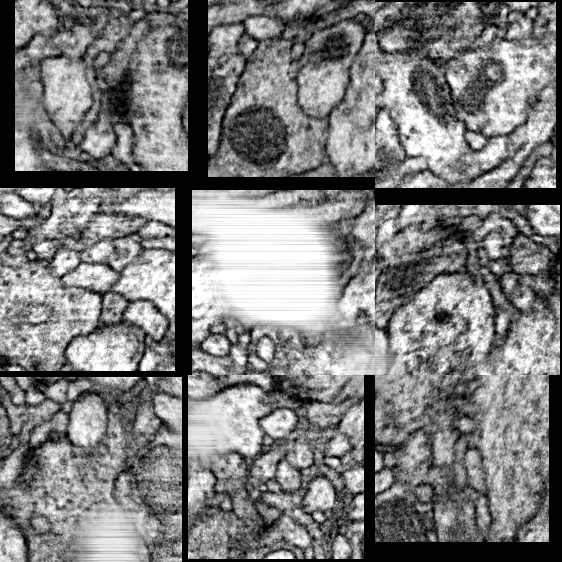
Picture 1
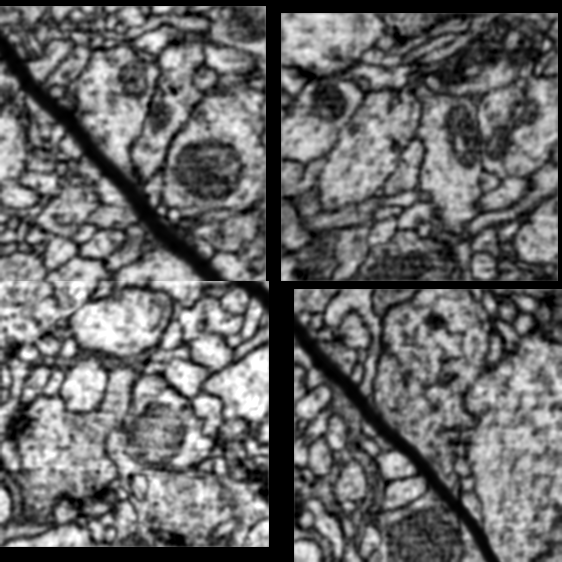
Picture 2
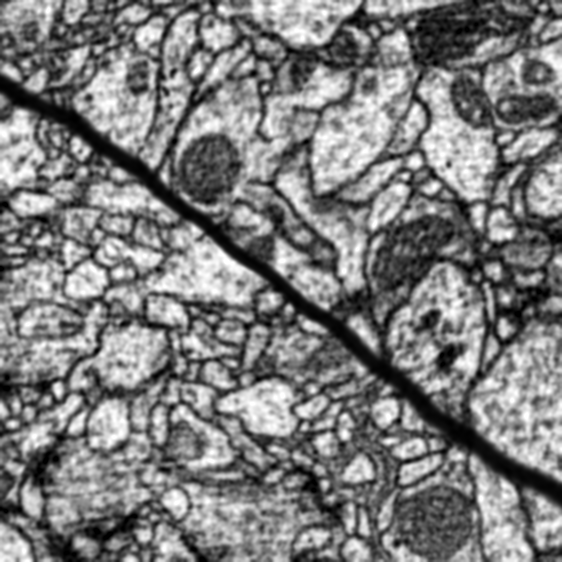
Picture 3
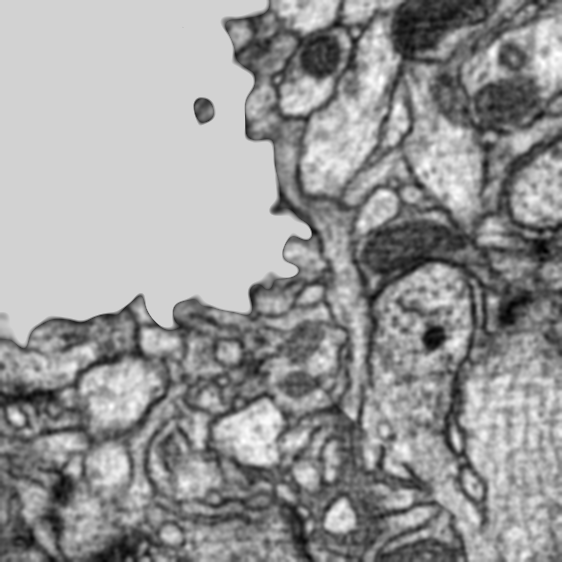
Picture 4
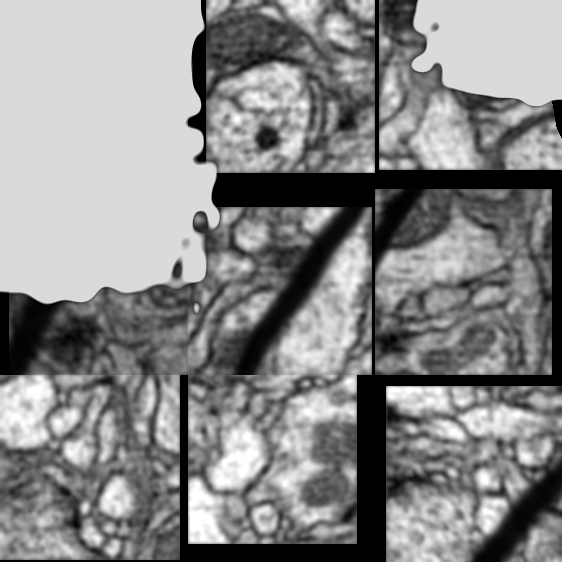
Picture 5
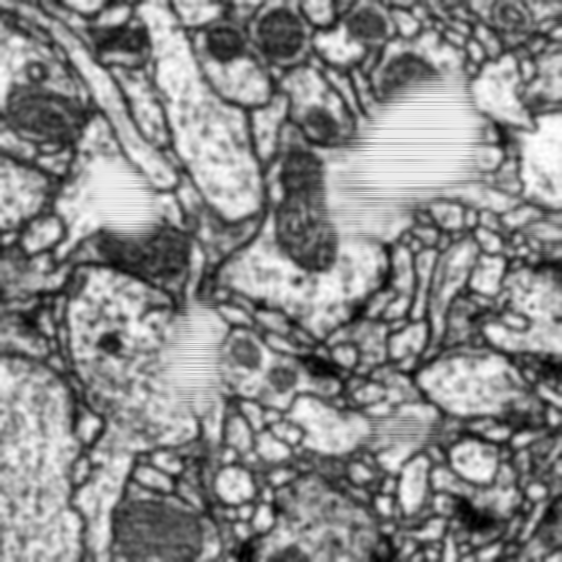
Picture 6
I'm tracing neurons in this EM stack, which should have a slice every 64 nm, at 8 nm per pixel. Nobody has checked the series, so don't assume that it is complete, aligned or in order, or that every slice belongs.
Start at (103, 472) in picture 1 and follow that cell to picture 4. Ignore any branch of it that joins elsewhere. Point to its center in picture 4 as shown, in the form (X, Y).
(91, 532)

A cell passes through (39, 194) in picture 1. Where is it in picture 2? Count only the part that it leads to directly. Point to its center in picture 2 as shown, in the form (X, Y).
(47, 185)

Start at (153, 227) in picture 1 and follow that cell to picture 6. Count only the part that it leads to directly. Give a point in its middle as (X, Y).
(429, 236)

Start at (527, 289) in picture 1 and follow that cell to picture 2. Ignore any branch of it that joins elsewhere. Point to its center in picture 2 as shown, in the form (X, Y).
(524, 323)

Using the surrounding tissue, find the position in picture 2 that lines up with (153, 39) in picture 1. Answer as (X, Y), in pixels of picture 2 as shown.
(108, 67)

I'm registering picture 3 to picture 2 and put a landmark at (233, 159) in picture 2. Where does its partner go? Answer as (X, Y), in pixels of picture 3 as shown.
(228, 159)

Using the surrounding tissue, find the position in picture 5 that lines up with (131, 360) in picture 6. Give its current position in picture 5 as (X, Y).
(246, 152)

